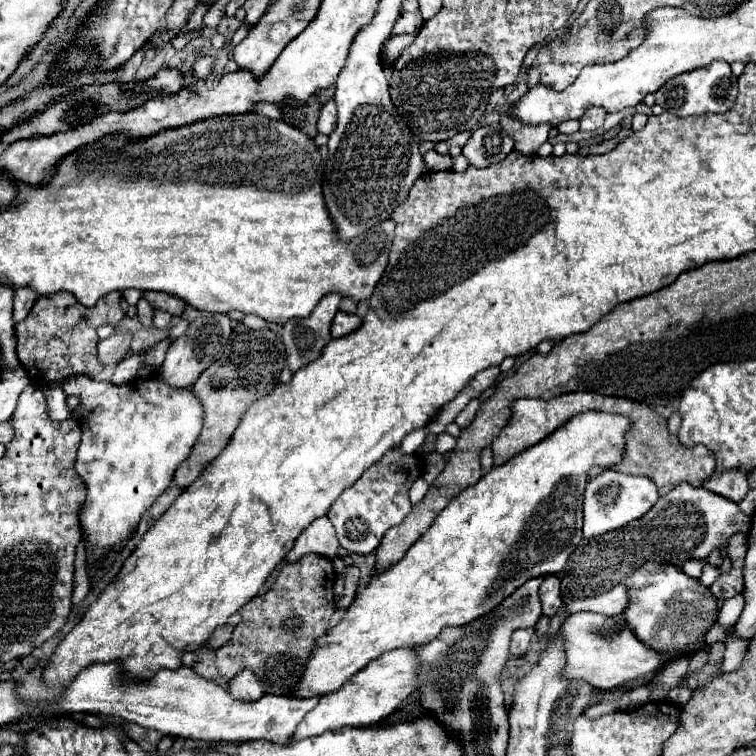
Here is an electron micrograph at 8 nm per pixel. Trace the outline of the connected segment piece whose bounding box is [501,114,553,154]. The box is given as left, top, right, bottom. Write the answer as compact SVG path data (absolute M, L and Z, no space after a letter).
M503 114L501 116L501 126L511 134L513 132L513 140L515 140L515 150L523 152L523 154L535 154L539 150L539 146L543 142L547 142L547 134L553 128L551 124L517 124L517 120L513 120L513 116Z

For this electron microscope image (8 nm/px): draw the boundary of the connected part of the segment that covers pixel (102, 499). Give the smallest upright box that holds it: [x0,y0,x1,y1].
[63,376,203,574]

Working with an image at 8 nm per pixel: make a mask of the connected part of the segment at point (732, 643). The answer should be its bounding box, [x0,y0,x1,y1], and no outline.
[723,628,749,672]

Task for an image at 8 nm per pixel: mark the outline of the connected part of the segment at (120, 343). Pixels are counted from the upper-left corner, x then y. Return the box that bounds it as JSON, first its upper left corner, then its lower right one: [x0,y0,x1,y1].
[99,330,133,366]

